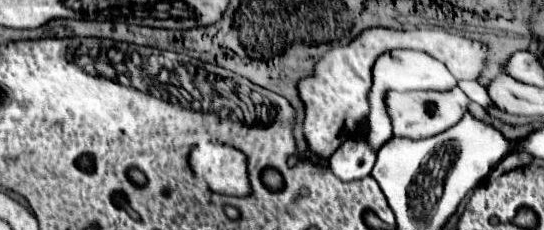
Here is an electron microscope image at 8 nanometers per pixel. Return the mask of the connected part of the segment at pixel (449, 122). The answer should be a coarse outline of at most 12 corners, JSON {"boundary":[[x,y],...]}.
{"boundary":[[388,93],[394,135],[426,139],[454,127],[470,99]]}

